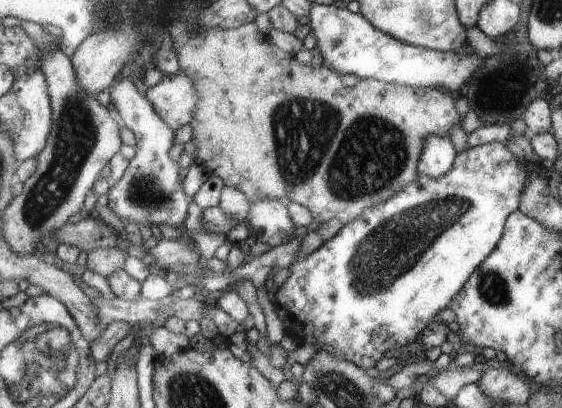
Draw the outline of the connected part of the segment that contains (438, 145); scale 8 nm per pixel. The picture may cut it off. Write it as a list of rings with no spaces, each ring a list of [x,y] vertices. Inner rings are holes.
[[[430,136],[424,144],[419,161],[419,173],[430,177],[448,173],[459,153],[449,136]]]

